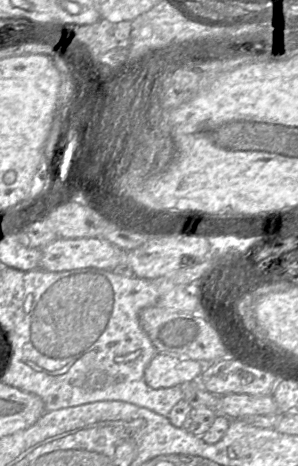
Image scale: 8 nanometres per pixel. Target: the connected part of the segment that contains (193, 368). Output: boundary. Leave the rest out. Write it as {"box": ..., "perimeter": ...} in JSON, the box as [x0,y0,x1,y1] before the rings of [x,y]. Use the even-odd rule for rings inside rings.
{"box":[144,352,201,389],"perimeter":[[[158,352],[147,365],[144,377],[148,386],[161,389],[199,379],[201,374],[199,361]]]}

